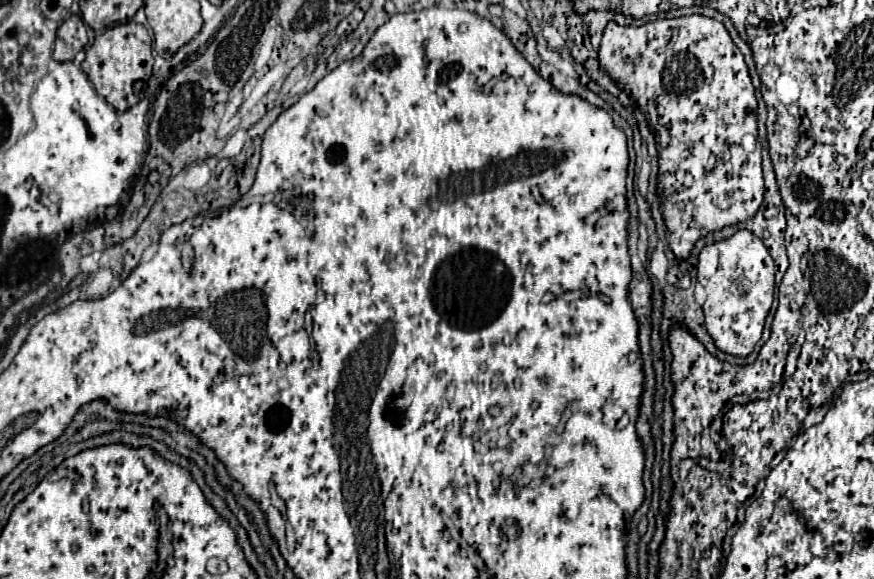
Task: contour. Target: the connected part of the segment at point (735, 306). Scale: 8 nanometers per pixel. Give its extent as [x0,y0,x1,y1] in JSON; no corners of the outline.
[697,229,773,357]

